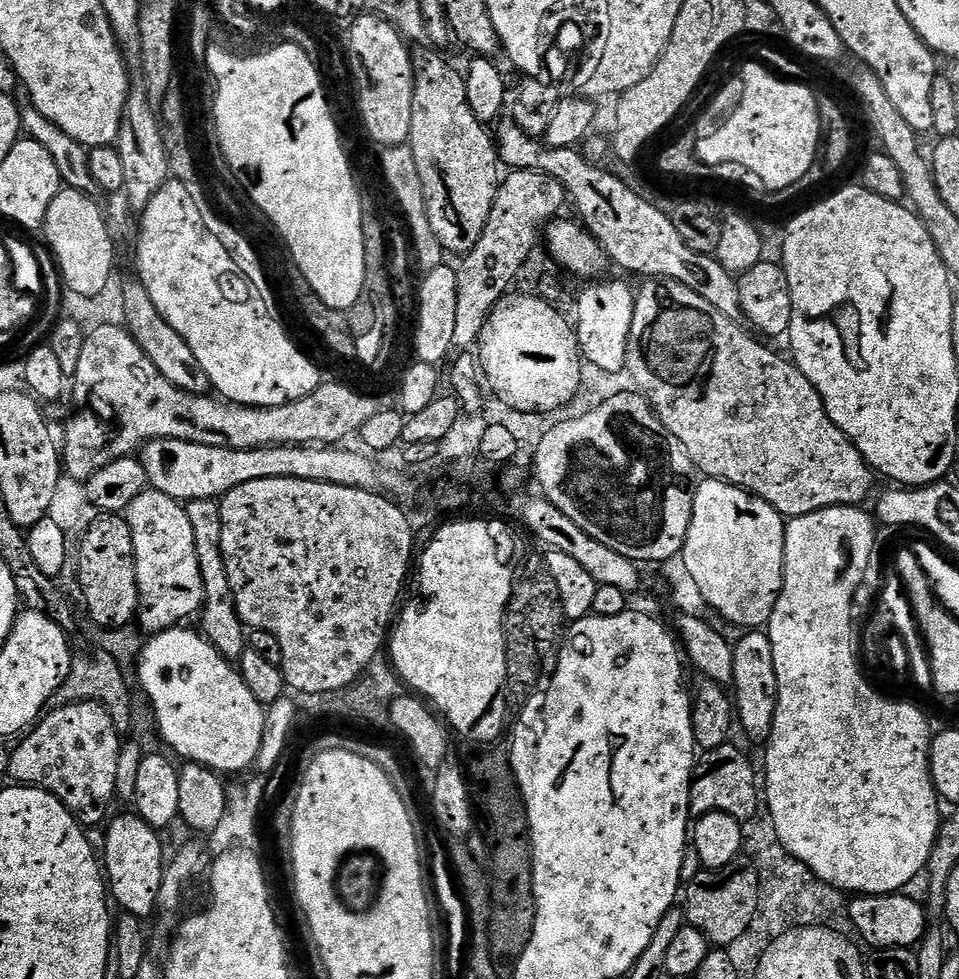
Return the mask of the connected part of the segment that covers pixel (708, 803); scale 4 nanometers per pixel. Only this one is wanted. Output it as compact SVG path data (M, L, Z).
M735 743L723 744L721 748L716 748L712 752L704 752L696 761L696 767L692 773L692 785L690 786L690 806L689 813L693 817L699 818L711 812L725 812L741 822L747 822L756 812L756 807L761 807L762 792L758 787L758 768L748 761L748 756L744 752L739 752L734 746Z

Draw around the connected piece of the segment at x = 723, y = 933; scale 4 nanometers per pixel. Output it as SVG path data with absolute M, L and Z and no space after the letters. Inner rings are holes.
M738 858L724 868L701 870L683 893L682 911L687 923L704 933L709 945L730 946L746 934L750 922L756 917L760 905L760 875L756 864L744 859Z

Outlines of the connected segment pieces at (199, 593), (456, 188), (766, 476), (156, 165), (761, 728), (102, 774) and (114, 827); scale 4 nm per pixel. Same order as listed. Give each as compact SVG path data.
M149 490L138 494L130 502L126 513L130 534L134 538L136 555L136 577L138 578L138 624L145 628L145 633L155 634L168 628L183 625L197 615L204 607L204 583L198 570L198 550L194 550L194 530L190 527L188 509L181 501L168 497L164 493Z
M420 46L413 51L412 72L415 74L414 101L411 106L409 146L413 151L424 190L425 210L432 232L445 253L463 256L480 241L489 220L490 210L501 182L497 145L489 129L481 123L466 98L464 75L451 66L431 47Z
M648 278L641 284L644 285L641 286L640 292L638 288L635 293L636 305L634 306L634 322L628 339L626 372L627 375L632 375L633 382L637 384L633 385L647 400L656 417L662 422L662 426L666 426L666 430L670 430L670 434L674 434L674 438L678 438L678 442L682 442L686 454L690 454L692 464L701 477L709 480L724 480L736 488L751 492L752 495L765 500L773 510L785 518L805 516L827 508L860 506L863 505L862 502L868 495L870 495L869 497L873 495L874 473L872 469L864 461L860 451L852 445L848 436L842 434L842 430L838 430L838 426L834 426L830 414L826 414L826 406L822 402L818 390L814 390L814 386L797 370L791 359L783 360L778 353L771 352L764 344L759 344L759 342L764 342L757 339L755 335L747 336L740 329L741 325L737 321L726 318L726 314L714 310L714 306L710 306L710 302L706 302L706 298L702 298L702 294L694 294L694 290L690 290L690 286L682 286L682 282L659 278Z
M138 84L129 89L120 123L120 133L114 147L122 158L122 170L126 173L123 195L128 196L128 204L133 208L133 213L139 214L144 211L150 198L154 198L154 194L158 194L160 187L170 179L161 117L157 109L152 108L143 85Z
M749 630L746 638L732 649L734 674L731 691L734 693L734 716L738 728L752 740L767 741L774 726L774 714L778 702L778 678L774 674L774 650L770 646L767 631Z
M97 702L68 705L47 713L24 738L25 740L17 748L11 749L8 757L9 777L17 785L41 788L54 794L69 808L81 825L89 826L88 824L100 823L103 825L109 819L108 807L111 806L112 800L117 799L118 758L122 747L122 736L115 729L108 709Z
M137 814L120 816L114 820L107 825L109 828L108 837L104 840L104 856L102 852L102 868L106 873L111 899L115 903L117 900L125 913L139 918L147 918L148 915L151 917L156 910L156 899L166 865L157 829Z

